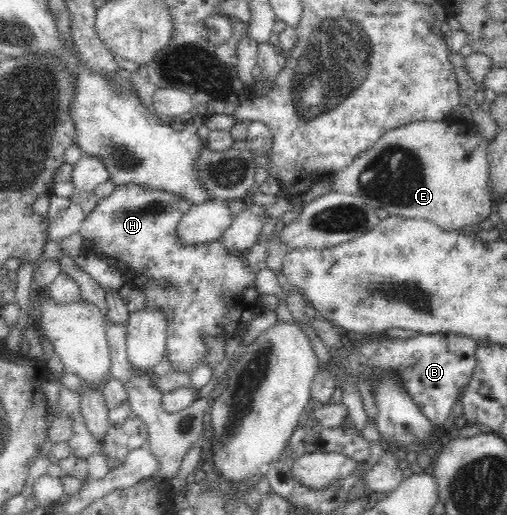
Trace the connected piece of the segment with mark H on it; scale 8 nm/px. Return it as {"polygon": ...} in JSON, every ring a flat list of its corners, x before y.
{"polygon":[[133,183,117,185,109,196,99,199,87,212,77,232,85,242,83,253,85,256,93,253,105,261,108,268,117,269,121,275,129,276,128,282,133,283,140,275,146,279,142,285,136,286,144,295,143,309,161,311,165,317,164,360,170,365,171,371,187,374,205,363,208,350,203,342,205,336,214,336,224,341,229,336,242,336,251,321,266,310,260,303,261,295,255,284,256,272,250,269,246,259,249,248,243,250,241,254,236,254,229,252,220,239,203,244,179,242,179,222,192,206,192,202,184,196,168,190]]}

